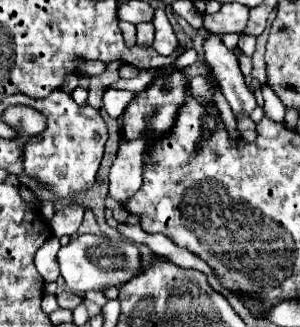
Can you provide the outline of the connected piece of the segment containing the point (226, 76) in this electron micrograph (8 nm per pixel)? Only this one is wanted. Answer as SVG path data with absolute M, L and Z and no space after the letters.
M207 36L203 42L205 60L213 68L213 76L219 80L221 92L231 104L235 114L249 114L253 112L255 96L251 88L245 86L243 74L239 70L239 62L235 54L221 42L219 36Z

